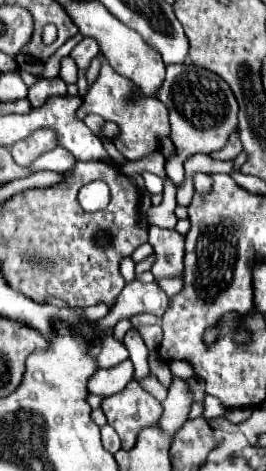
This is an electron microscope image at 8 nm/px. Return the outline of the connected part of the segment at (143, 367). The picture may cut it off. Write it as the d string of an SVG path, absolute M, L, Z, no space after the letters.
M129 329L127 335L125 335L125 339L123 339L123 343L125 343L125 347L129 349L129 353L131 353L129 359L131 359L133 365L135 365L135 379L139 381L139 379L147 377L147 375L151 373L151 371L149 371L149 363L147 363L149 353L147 353L147 347L145 347L139 331L137 331L137 329Z

